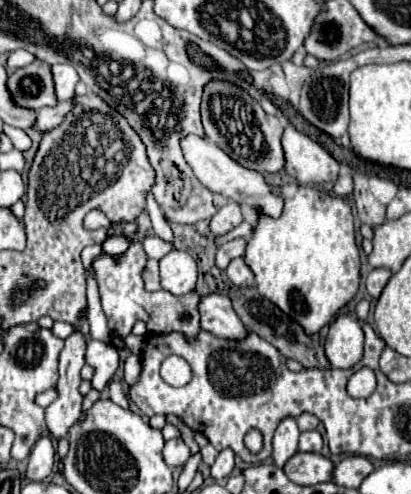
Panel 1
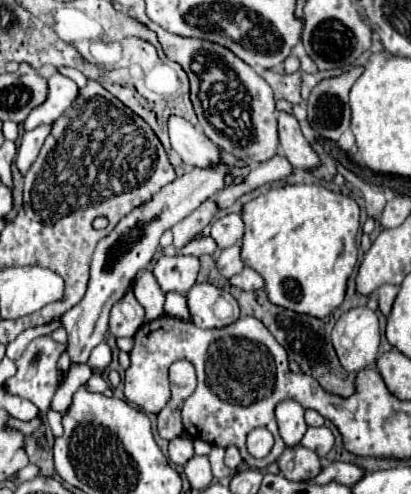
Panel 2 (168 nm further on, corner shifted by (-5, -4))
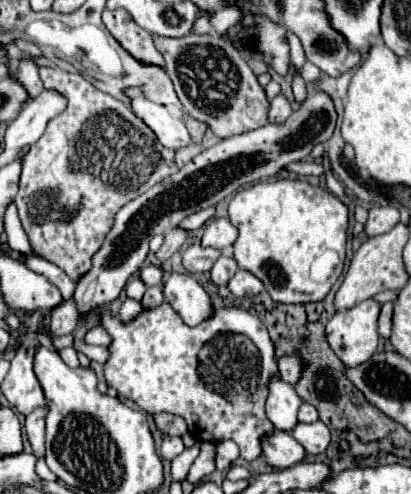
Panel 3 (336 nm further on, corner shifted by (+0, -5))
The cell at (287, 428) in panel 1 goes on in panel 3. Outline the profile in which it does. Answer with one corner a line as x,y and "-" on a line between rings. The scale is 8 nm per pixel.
272,377
268,381
268,399
266,399
266,415
280,431
290,431
296,427
296,413
302,405
302,399
296,395
294,387
284,383
280,377

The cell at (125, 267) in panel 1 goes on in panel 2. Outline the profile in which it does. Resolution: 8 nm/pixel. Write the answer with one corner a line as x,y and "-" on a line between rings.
133,286
127,288
123,298
111,308
111,318
109,318
109,332
115,338
121,336
135,336
137,328
143,324
143,306
137,302
133,294

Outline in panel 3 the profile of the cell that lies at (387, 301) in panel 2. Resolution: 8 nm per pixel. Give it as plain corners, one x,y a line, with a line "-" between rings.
392,303
382,305
380,319
378,319
378,329
380,329
380,337
384,337
384,339
390,337
390,331
392,331

